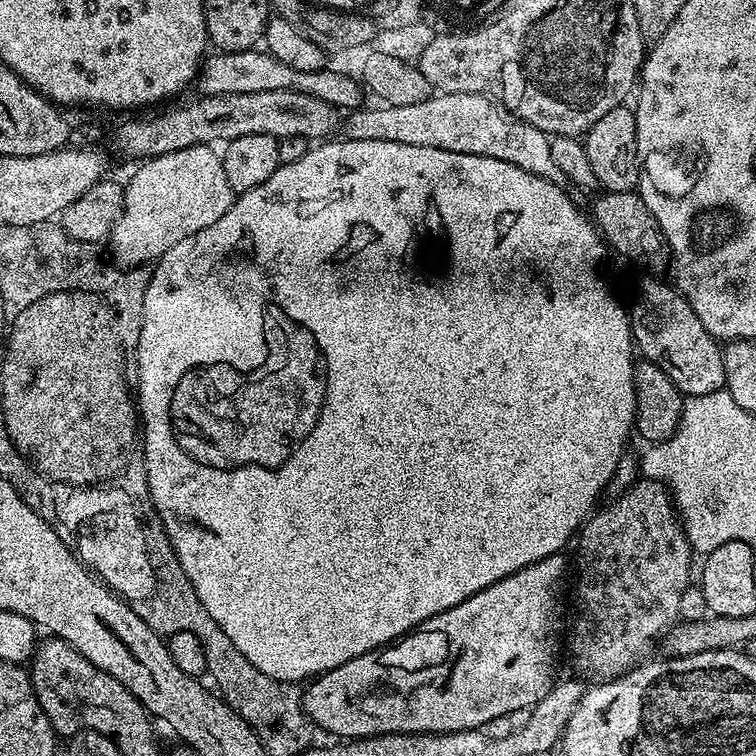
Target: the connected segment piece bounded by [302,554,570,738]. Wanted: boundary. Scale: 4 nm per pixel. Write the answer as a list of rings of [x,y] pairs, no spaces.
[[[563,555],[547,556],[498,582],[494,582],[486,590],[474,594],[466,602],[438,614],[430,626],[413,630],[407,636],[372,652],[362,654],[334,670],[324,672],[315,677],[302,692],[302,707],[308,719],[317,729],[333,732],[336,738],[367,738],[369,736],[385,736],[391,732],[461,732],[467,728],[483,729],[491,720],[507,718],[512,711],[522,707],[531,708],[551,690],[556,676],[556,651],[560,648],[560,619],[564,616],[564,575],[569,575],[570,564],[563,560]]]

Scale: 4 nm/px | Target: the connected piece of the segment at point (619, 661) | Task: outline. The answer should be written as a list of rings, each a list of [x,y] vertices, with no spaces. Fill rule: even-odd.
[[[647,478],[637,479],[636,483],[632,485],[632,487],[627,488],[622,493],[619,493],[615,497],[616,501],[613,504],[608,504],[604,509],[599,512],[599,510],[593,511],[591,515],[589,515],[588,519],[584,521],[579,533],[578,533],[578,541],[580,540],[580,549],[576,552],[576,564],[574,560],[574,576],[576,572],[576,621],[572,624],[572,656],[576,659],[576,664],[580,667],[579,675],[581,677],[589,676],[592,682],[605,682],[608,680],[614,680],[617,676],[623,676],[625,672],[637,667],[645,659],[644,651],[647,650],[648,647],[651,646],[652,643],[657,643],[658,638],[663,637],[664,633],[668,631],[669,628],[672,627],[673,624],[677,623],[681,619],[679,614],[679,602],[681,601],[682,592],[686,591],[688,586],[690,585],[690,579],[688,579],[688,575],[692,572],[692,559],[694,559],[694,553],[692,551],[692,547],[688,544],[688,539],[686,538],[686,534],[684,533],[684,529],[680,522],[680,517],[672,503],[672,493],[668,491],[667,488],[664,487],[663,484],[659,484],[656,480],[649,480]]]

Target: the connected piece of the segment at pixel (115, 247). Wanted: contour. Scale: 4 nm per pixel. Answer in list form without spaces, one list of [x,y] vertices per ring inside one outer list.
[[[199,144],[198,146],[190,146],[186,150],[174,150],[170,154],[162,154],[161,156],[153,156],[141,163],[140,168],[133,174],[129,180],[126,180],[124,184],[124,209],[122,214],[114,222],[112,227],[112,235],[110,237],[110,245],[112,244],[112,256],[111,259],[115,261],[119,267],[127,270],[135,268],[137,266],[147,265],[147,260],[151,262],[159,261],[161,256],[165,256],[170,249],[182,242],[182,238],[190,238],[194,234],[198,234],[198,230],[206,230],[206,226],[214,226],[214,222],[218,222],[218,218],[222,218],[222,214],[226,214],[226,210],[230,210],[234,199],[234,193],[230,182],[226,182],[226,170],[224,169],[224,162],[221,153],[217,151],[211,144]]]

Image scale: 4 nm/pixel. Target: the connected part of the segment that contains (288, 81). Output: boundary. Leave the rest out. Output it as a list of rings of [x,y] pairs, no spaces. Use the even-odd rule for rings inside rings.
[[[247,48],[241,52],[217,51],[216,56],[209,55],[203,61],[198,73],[199,95],[213,96],[214,94],[262,94],[262,90],[290,90],[298,94],[310,94],[314,98],[322,98],[337,108],[337,110],[355,110],[365,103],[365,89],[361,81],[344,72],[335,72],[332,66],[326,66],[321,72],[294,70],[294,66],[286,66],[286,62],[278,62],[266,50]]]

